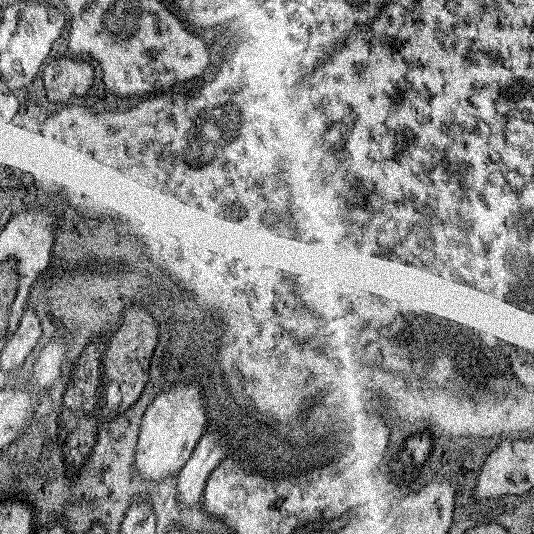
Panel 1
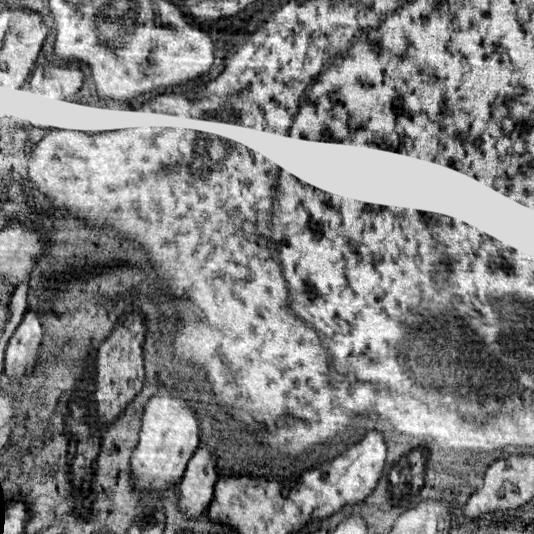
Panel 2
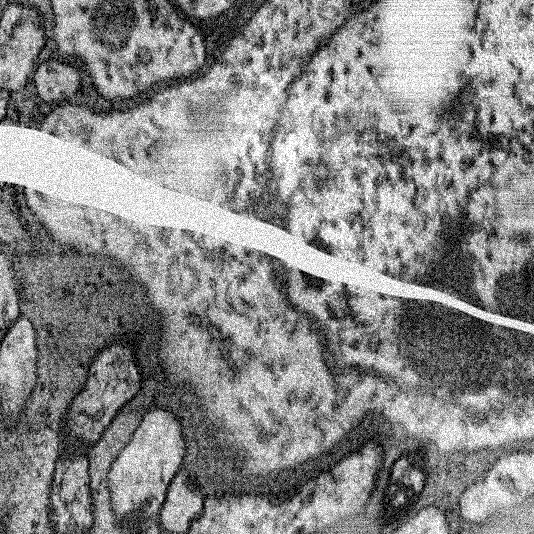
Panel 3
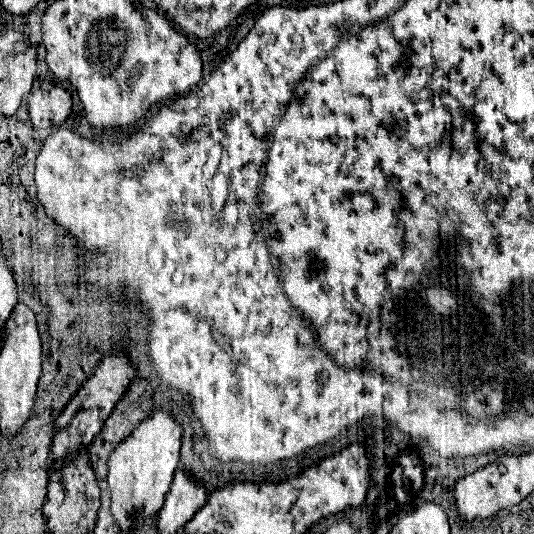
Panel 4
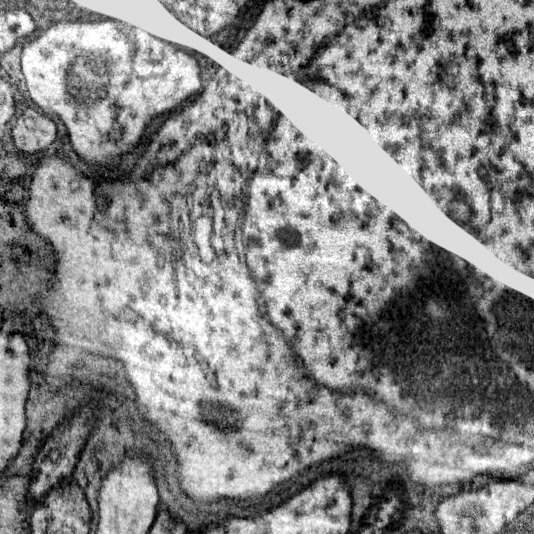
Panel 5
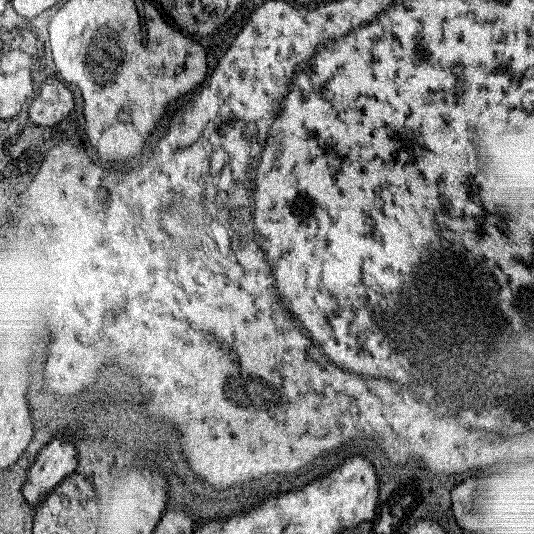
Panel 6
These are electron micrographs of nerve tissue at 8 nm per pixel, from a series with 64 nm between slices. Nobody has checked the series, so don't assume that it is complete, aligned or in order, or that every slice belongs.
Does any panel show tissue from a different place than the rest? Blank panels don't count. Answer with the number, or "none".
none

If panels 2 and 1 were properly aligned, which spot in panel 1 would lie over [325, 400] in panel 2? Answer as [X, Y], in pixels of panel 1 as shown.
[330, 403]

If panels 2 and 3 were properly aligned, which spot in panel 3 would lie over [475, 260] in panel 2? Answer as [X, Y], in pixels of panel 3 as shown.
[495, 229]

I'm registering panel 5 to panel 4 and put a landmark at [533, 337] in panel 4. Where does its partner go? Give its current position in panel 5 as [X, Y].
[528, 345]

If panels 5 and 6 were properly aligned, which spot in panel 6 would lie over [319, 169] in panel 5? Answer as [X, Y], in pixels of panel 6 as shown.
[332, 142]

